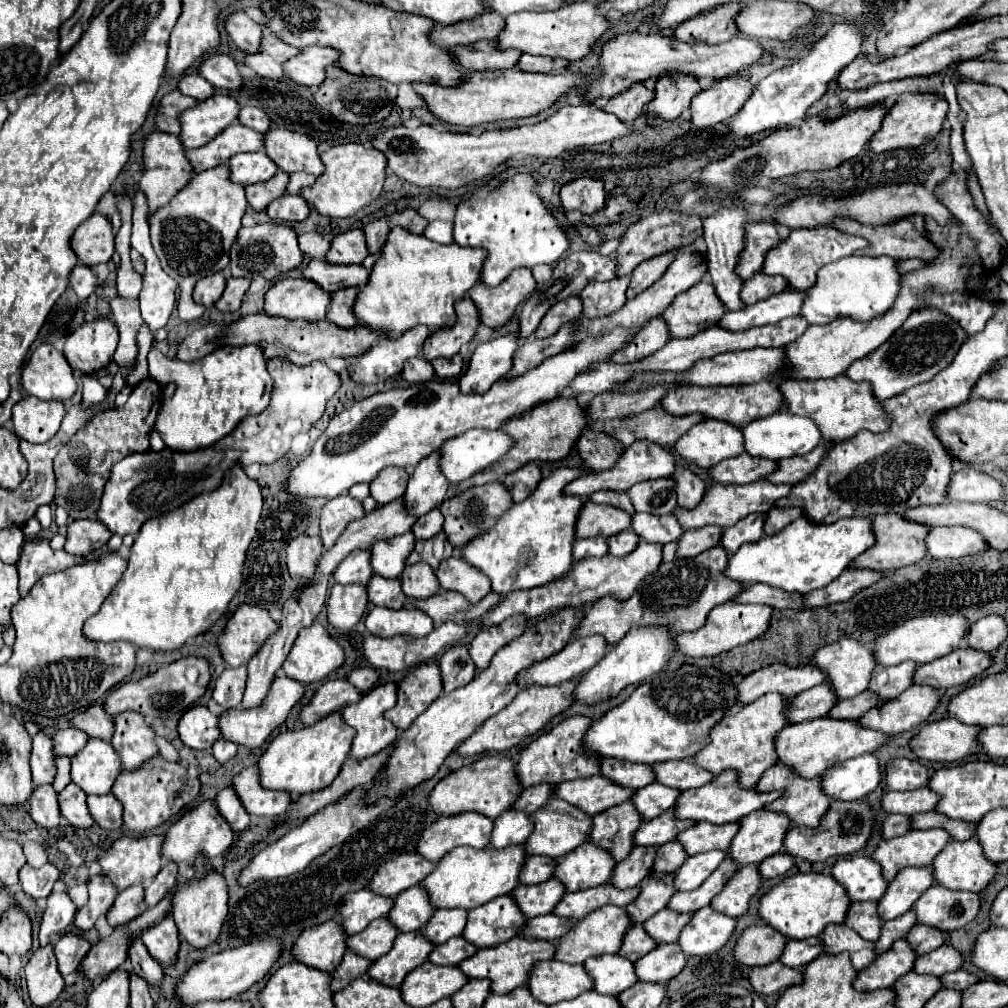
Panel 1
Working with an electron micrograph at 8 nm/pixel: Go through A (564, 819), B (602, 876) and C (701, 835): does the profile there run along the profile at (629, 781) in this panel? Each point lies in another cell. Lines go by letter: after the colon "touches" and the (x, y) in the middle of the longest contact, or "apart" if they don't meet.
A: apart
B: apart
C: apart

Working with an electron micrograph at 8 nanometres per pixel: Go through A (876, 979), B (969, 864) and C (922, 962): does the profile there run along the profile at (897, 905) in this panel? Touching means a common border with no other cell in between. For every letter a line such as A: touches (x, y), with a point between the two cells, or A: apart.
A: apart
B: touches (932, 873)
C: apart

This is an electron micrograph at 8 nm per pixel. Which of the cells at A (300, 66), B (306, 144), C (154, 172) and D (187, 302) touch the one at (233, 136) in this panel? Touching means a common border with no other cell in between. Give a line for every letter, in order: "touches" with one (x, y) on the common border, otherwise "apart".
A: apart
B: touches (262, 141)
C: touches (188, 160)
D: touches (210, 168)

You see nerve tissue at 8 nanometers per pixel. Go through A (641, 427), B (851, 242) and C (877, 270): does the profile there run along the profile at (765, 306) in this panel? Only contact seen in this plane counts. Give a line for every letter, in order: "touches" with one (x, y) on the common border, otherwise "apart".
A: apart
B: touches (797, 289)
C: touches (802, 303)

